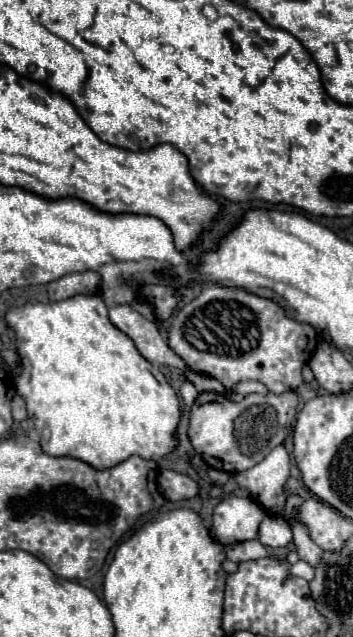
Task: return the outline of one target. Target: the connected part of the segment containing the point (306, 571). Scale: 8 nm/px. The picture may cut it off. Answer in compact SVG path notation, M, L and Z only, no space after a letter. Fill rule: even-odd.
M299 560L291 566L290 574L292 576L304 578L310 582L314 578L314 568L311 567L308 563L305 563L305 561Z

